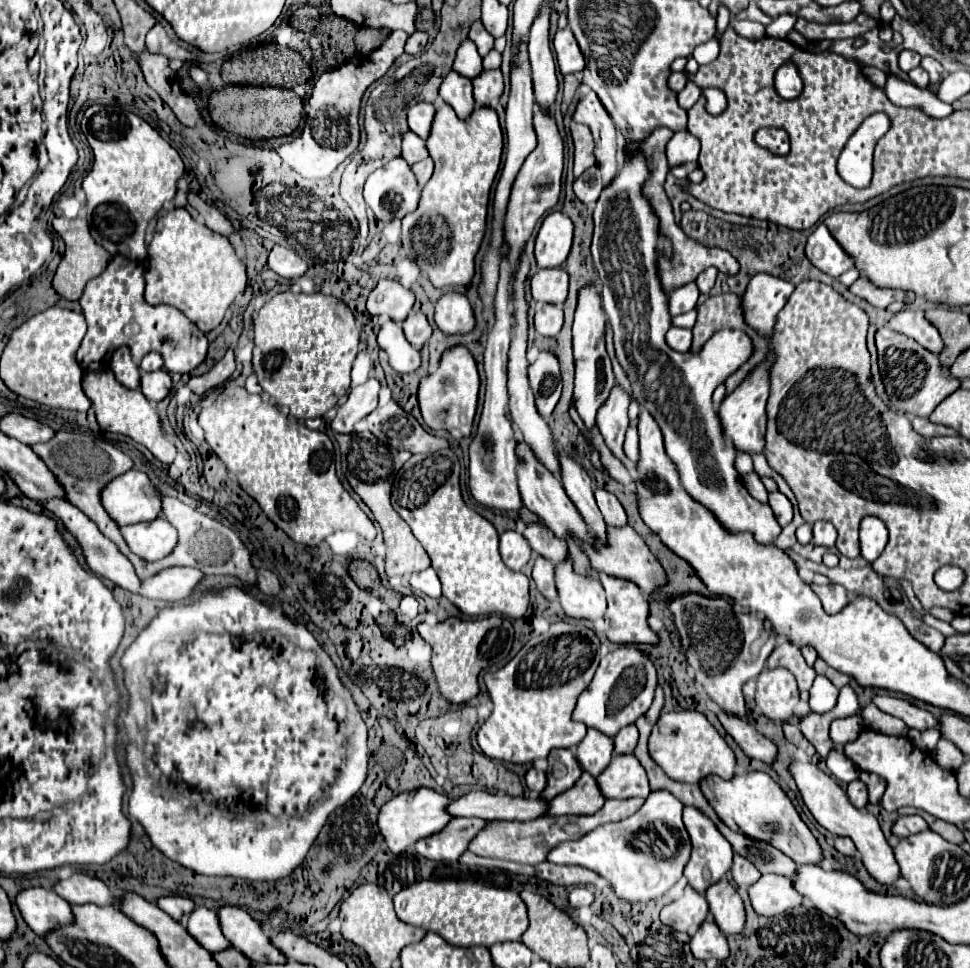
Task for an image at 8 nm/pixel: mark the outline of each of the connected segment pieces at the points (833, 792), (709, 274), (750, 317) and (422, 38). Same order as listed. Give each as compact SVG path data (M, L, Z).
M798 758L792 760L790 764L790 774L802 794L804 804L808 806L808 810L812 812L812 816L816 818L816 822L820 826L824 826L828 832L832 832L834 836L850 836L862 856L864 866L868 868L868 872L882 884L892 884L900 872L898 872L898 864L894 860L894 852L892 846L886 842L878 820L874 818L874 814L866 812L866 810L858 810L850 804L846 792L840 788L840 784L826 774L824 770L820 770L818 766L814 766L812 762L802 762Z
M708 268L708 270L704 270L704 272L696 278L698 290L700 290L702 294L708 294L708 292L712 290L712 286L714 286L714 282L716 282L716 274L718 274L716 268Z
M766 272L754 274L742 302L746 322L760 334L770 334L776 324L778 312L784 308L794 288L794 284Z
M414 32L406 41L404 47L405 53L410 55L420 54L424 50L427 42L428 34L426 32Z

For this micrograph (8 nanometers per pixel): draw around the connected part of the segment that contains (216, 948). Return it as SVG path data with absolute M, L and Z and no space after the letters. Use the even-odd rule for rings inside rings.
M196 906L188 916L186 930L208 952L220 952L228 948L228 940L224 940L224 934L220 932L220 922L214 910Z

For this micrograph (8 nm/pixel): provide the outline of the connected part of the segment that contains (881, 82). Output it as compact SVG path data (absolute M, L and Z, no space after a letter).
M863 65L862 72L872 84L880 88L885 87L887 76L883 71L873 66Z

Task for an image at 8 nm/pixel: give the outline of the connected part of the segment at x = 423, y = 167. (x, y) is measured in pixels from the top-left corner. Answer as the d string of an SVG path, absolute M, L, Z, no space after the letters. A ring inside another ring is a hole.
M426 158L426 160L420 160L420 162L412 164L412 172L416 174L420 188L424 188L424 184L430 180L432 170L434 170L434 162L432 162L432 158Z

